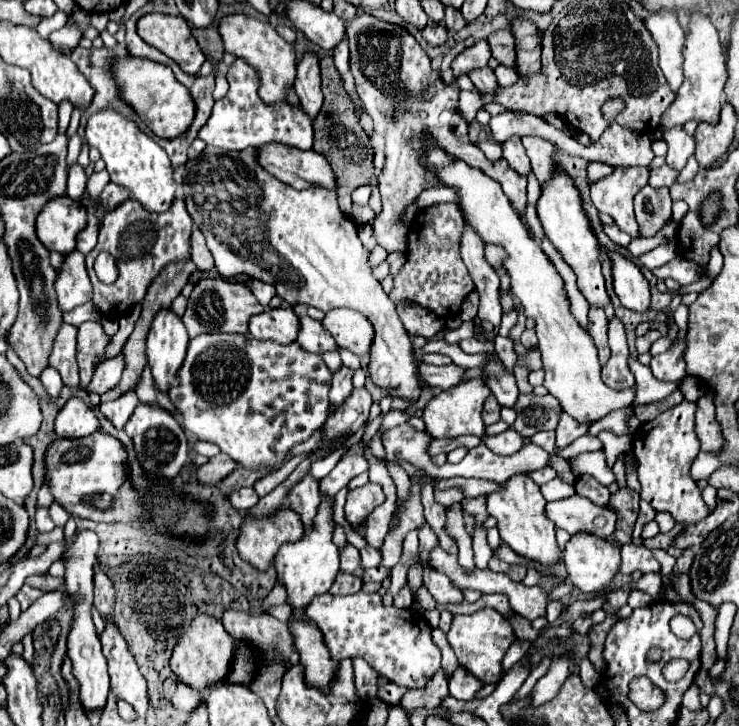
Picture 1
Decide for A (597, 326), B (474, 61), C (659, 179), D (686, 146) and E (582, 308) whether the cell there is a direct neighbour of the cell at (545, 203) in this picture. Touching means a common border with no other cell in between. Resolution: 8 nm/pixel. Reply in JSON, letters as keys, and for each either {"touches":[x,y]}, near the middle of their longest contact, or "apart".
{"A":{"touches":[596,307]},"B":"apart","C":"apart","D":"apart","E":{"touches":[570,268]}}

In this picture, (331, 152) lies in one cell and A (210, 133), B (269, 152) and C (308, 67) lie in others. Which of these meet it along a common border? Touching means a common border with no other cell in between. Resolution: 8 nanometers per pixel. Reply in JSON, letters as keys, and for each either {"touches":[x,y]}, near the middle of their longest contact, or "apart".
{"A":{"touches":[313,134]},"B":{"touches":[328,164]},"C":{"touches":[321,90]}}

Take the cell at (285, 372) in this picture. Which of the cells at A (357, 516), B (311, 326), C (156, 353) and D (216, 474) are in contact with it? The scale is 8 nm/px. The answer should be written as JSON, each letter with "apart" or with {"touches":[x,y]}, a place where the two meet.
{"A":"apart","B":{"touches":[307,348]},"C":{"touches":[180,367]},"D":{"touches":[230,458]}}

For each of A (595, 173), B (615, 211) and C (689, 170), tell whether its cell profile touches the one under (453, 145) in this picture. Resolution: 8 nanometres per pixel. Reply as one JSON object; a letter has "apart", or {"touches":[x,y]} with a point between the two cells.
{"A":"apart","B":"apart","C":"apart"}

